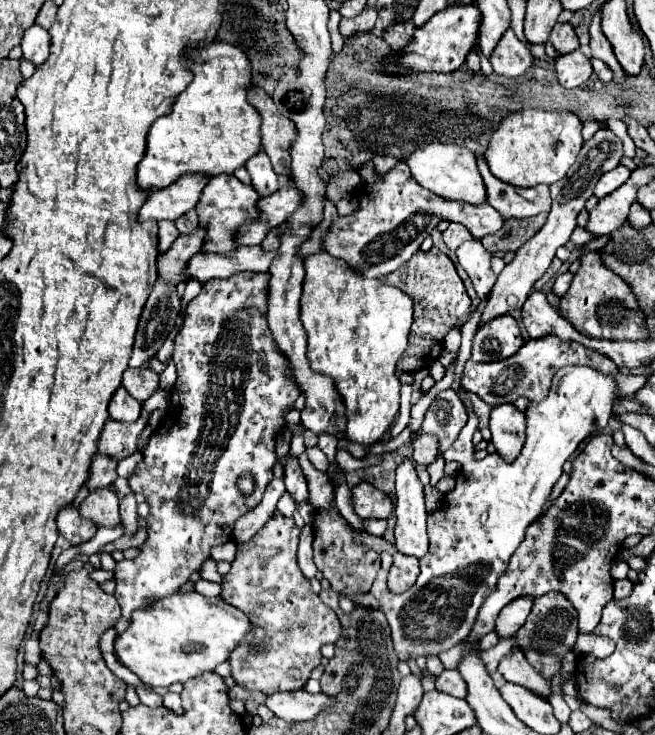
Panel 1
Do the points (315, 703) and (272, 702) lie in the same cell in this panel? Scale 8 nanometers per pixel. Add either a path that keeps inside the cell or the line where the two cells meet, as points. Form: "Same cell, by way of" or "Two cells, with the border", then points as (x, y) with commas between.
Same cell, by way of (315, 701), (285, 708)

